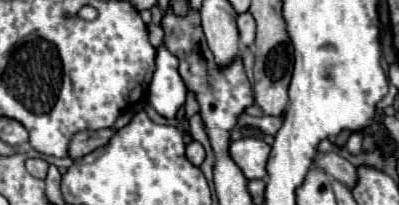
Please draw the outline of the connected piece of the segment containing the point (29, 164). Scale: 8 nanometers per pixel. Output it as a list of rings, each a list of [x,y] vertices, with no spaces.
[[[38,157],[26,159],[26,169],[28,169],[28,173],[30,173],[32,177],[44,179],[44,177],[46,177],[46,171],[48,171],[48,163],[46,163],[44,159],[38,159]]]

